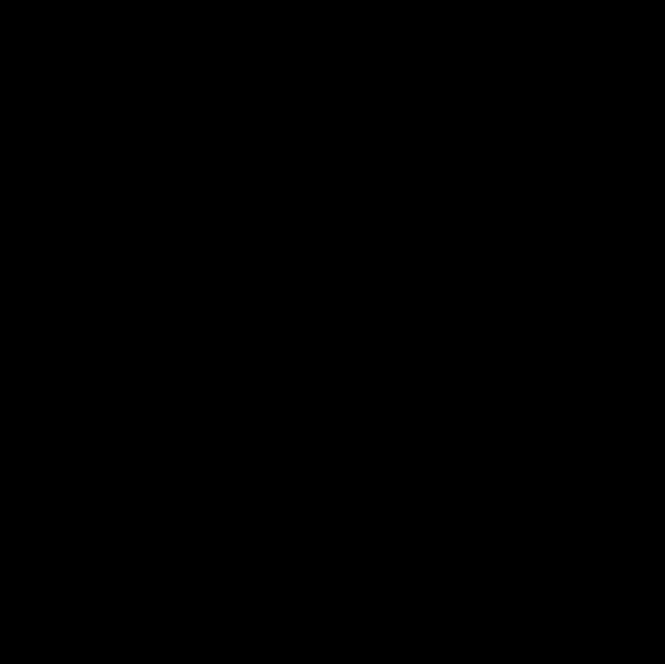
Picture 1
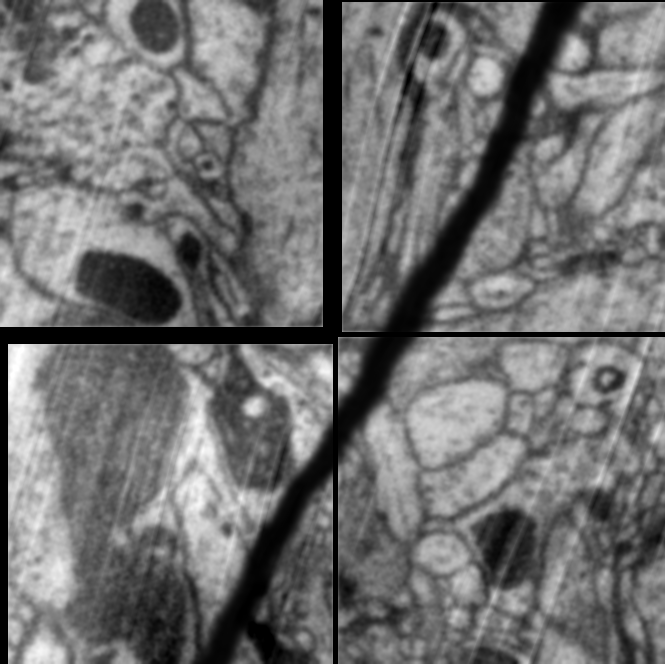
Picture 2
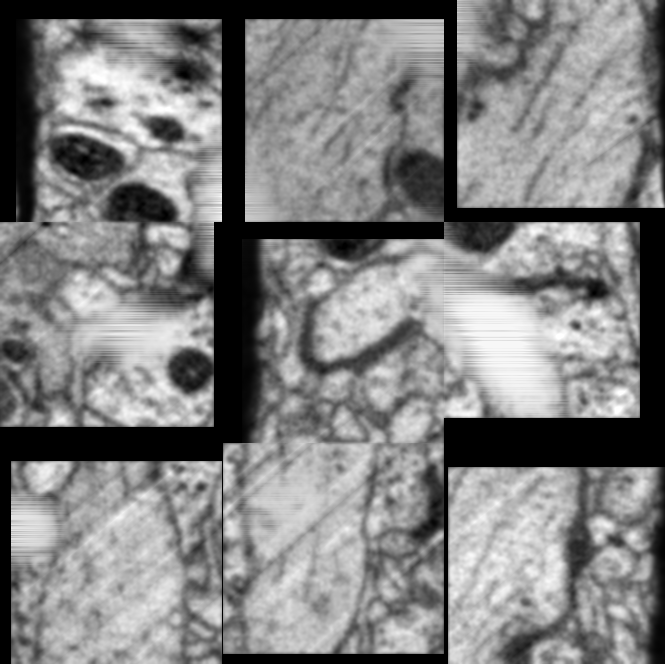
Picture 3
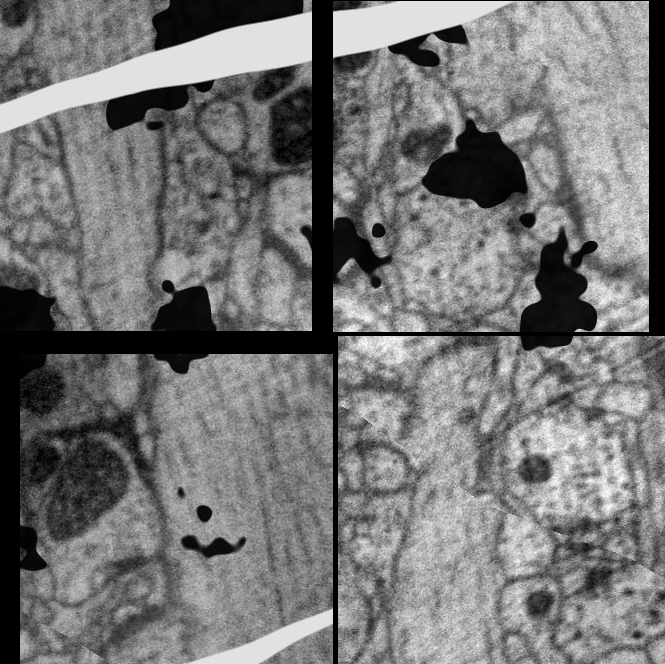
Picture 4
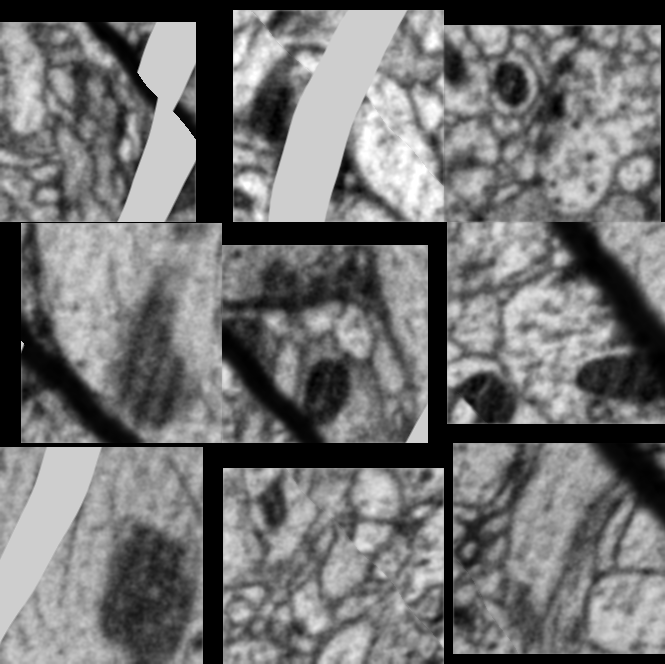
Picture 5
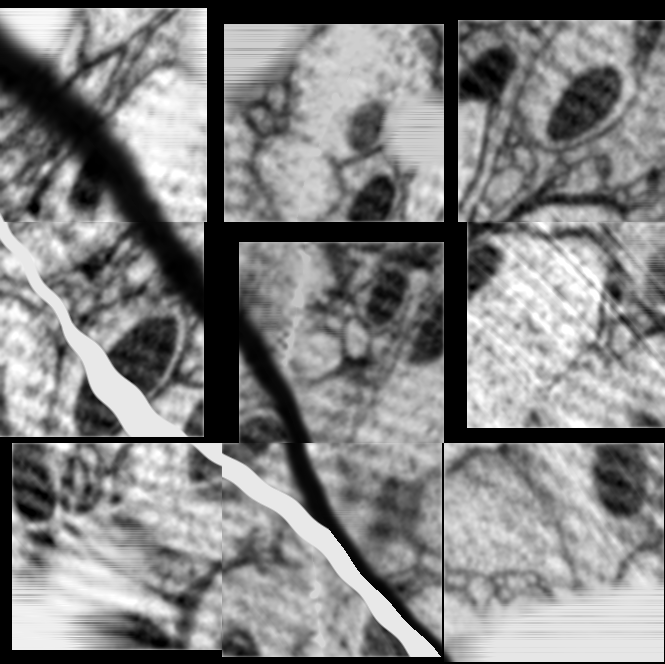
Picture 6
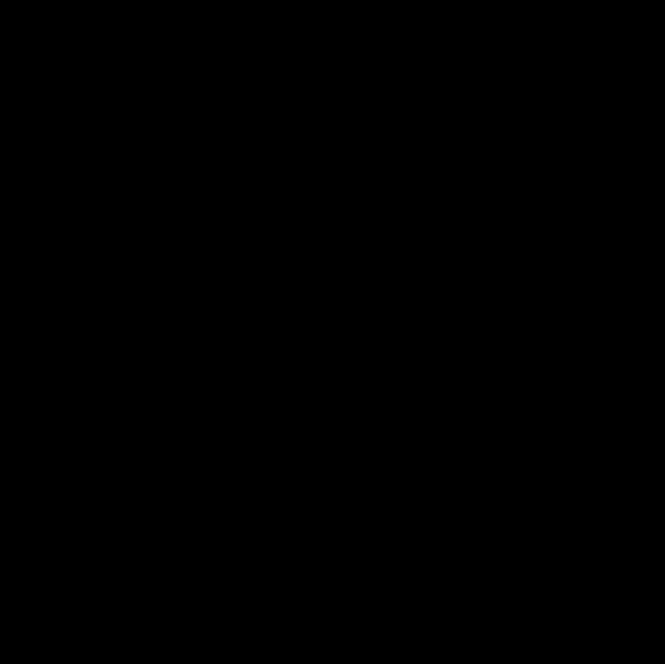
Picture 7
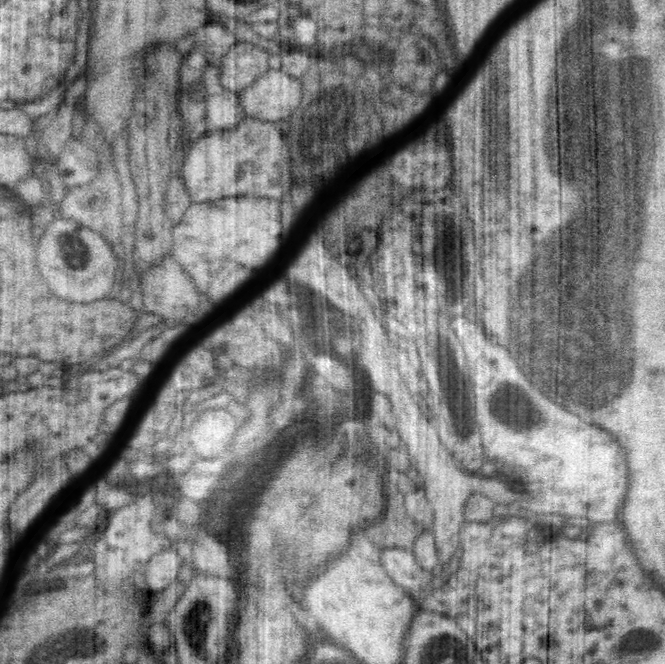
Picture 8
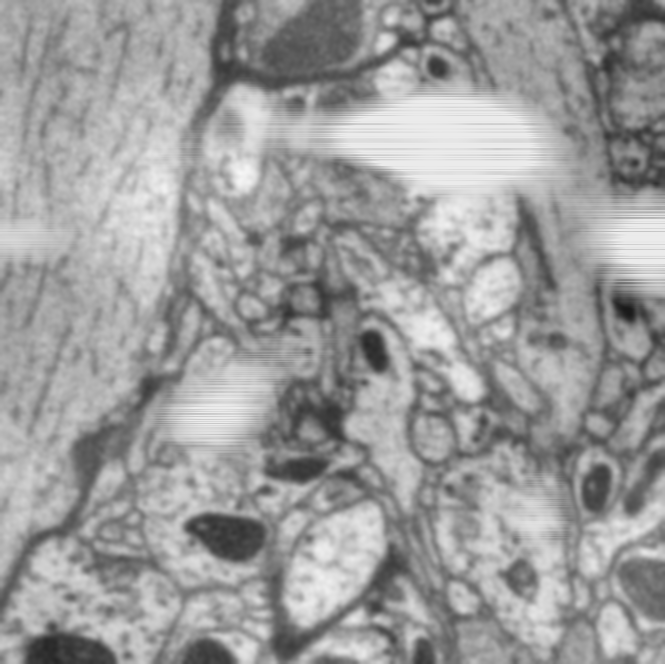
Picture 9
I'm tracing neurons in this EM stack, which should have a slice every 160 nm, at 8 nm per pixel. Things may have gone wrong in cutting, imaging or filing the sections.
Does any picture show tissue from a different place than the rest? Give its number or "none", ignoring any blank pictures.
6

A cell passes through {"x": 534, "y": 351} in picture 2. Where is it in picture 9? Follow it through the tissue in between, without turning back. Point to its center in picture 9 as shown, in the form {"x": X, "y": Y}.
{"x": 496, "y": 285}

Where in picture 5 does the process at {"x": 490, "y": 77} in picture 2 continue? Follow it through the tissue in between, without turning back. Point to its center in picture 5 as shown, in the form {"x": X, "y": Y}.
{"x": 636, "y": 175}

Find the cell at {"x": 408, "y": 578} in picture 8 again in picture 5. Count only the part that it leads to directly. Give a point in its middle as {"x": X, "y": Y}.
{"x": 430, "y": 110}

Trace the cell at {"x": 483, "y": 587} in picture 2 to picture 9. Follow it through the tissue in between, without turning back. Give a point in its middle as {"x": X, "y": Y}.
{"x": 445, "y": 69}

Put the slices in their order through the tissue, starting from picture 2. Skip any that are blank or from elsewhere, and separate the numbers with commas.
2, 8, 5, 9, 4, 3

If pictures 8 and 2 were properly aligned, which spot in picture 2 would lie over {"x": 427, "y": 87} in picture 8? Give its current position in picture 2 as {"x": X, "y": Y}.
{"x": 278, "y": 595}

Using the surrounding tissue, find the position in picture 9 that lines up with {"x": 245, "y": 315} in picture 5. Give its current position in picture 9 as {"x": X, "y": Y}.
{"x": 341, "y": 67}

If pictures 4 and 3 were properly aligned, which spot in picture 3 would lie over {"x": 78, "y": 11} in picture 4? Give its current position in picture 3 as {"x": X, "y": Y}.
{"x": 131, "y": 586}

